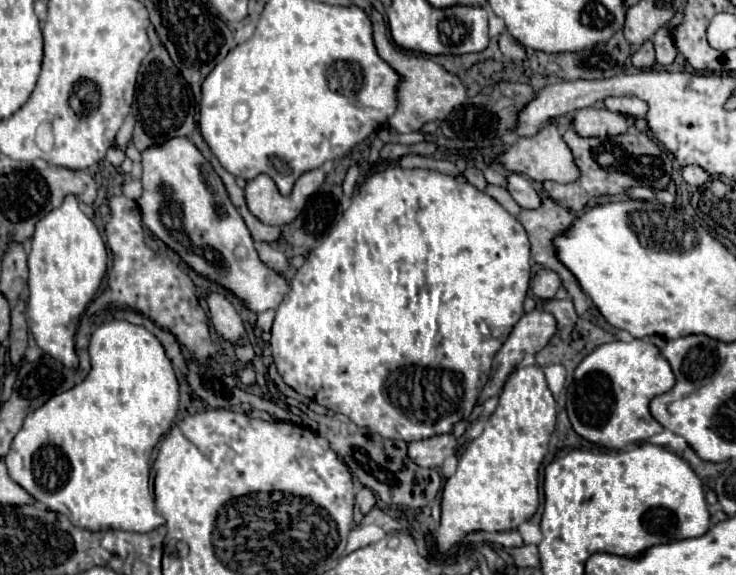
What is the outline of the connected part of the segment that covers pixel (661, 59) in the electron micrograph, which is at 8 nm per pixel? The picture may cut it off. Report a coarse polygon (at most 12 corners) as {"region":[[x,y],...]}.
{"region":[[669,27],[653,35],[655,59],[667,67],[673,63],[677,49]]}

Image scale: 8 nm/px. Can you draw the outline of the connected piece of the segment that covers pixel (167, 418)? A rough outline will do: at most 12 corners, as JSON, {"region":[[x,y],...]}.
{"region":[[123,319],[5,457],[89,531],[165,519],[149,459],[177,415],[163,345]]}

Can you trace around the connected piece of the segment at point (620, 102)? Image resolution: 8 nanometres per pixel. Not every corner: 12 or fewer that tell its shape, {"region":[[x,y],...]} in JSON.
{"region":[[607,97],[607,111],[631,119],[645,117],[645,101]]}

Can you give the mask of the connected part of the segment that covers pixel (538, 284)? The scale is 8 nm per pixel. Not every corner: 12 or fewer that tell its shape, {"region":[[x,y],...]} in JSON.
{"region":[[539,269],[531,291],[539,299],[553,299],[561,279],[551,269]]}

